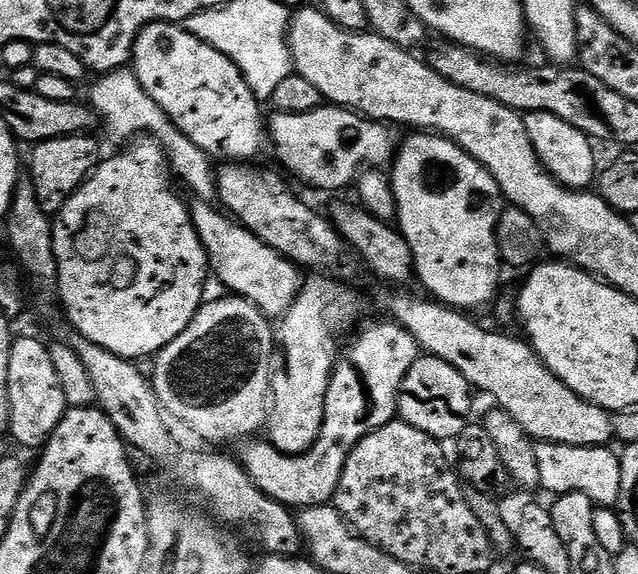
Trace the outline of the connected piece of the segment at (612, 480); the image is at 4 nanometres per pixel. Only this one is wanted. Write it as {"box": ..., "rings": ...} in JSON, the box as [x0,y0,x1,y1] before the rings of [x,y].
{"box":[535,443,621,508],"rings":[[[541,443],[535,446],[540,487],[553,495],[566,492],[582,492],[589,496],[594,505],[613,508],[618,502],[621,489],[620,458],[607,446],[584,447],[566,446],[561,443]]]}

